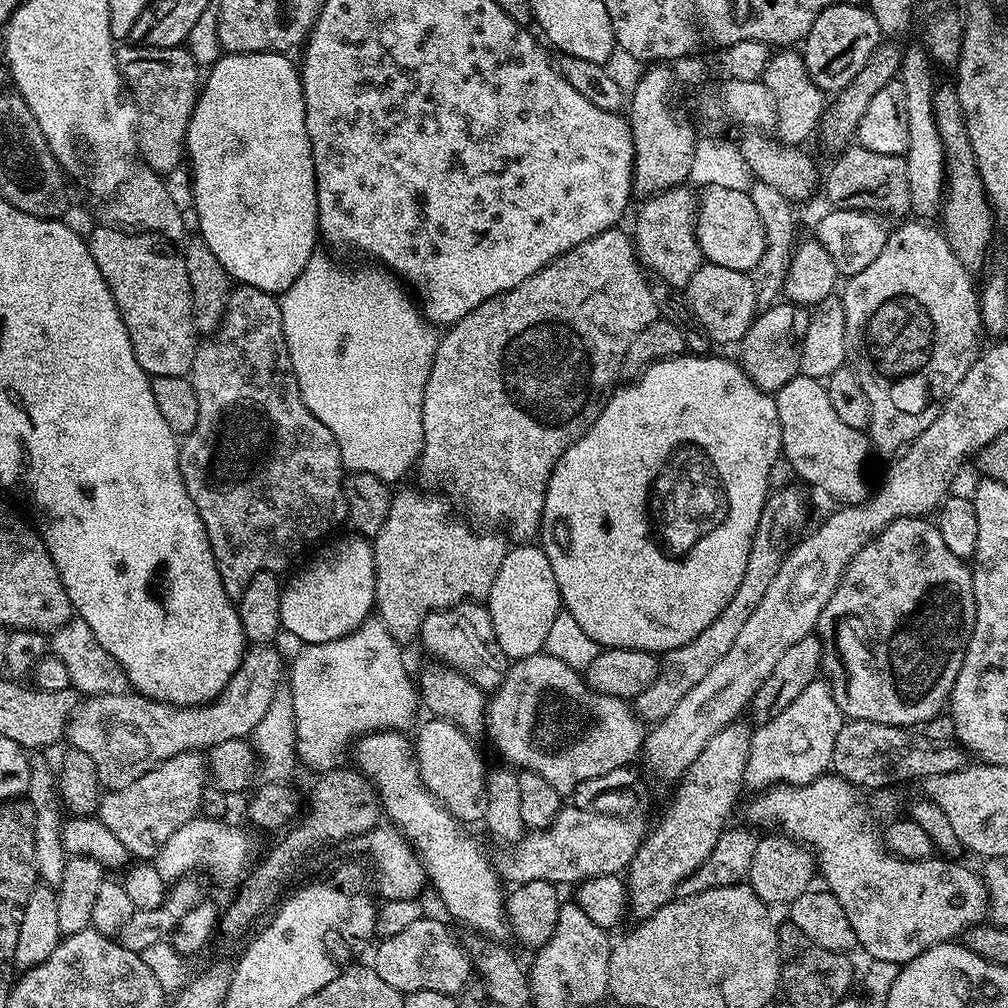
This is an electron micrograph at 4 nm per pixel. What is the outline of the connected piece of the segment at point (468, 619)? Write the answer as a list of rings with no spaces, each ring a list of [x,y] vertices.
[[[465,602],[453,608],[440,608],[432,612],[422,622],[418,644],[432,655],[429,657],[433,661],[457,668],[463,676],[485,690],[499,688],[510,667],[502,646],[498,646],[487,607],[480,602]]]

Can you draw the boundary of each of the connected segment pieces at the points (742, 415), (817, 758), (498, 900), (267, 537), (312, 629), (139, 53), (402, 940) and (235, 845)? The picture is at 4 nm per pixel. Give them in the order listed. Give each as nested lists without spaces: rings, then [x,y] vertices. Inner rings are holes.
[[[681,354],[671,358],[657,359],[647,365],[640,375],[635,377],[634,382],[628,382],[625,388],[617,387],[605,400],[604,408],[590,426],[590,430],[586,430],[582,438],[575,440],[564,451],[562,458],[558,458],[548,479],[544,513],[540,519],[538,544],[544,549],[546,558],[550,558],[550,566],[558,582],[563,611],[569,612],[574,622],[578,622],[578,626],[582,626],[582,630],[586,630],[586,634],[590,634],[590,638],[594,638],[594,642],[600,645],[601,649],[629,648],[630,650],[666,654],[678,646],[686,646],[691,640],[698,638],[698,634],[702,634],[702,630],[706,630],[706,626],[710,626],[714,618],[722,614],[726,602],[734,598],[734,590],[738,590],[744,577],[748,546],[754,542],[758,522],[764,513],[764,503],[768,501],[770,495],[768,479],[772,476],[776,456],[778,460],[782,452],[782,430],[778,422],[775,395],[763,392],[737,361],[735,364],[732,360],[723,360],[720,356],[712,355]],[[680,440],[700,440],[700,444],[704,444],[708,452],[716,455],[716,464],[720,464],[722,478],[728,480],[728,492],[732,504],[732,513],[728,520],[672,520],[672,524],[664,524],[664,520],[648,520],[648,516],[644,516],[644,488],[648,488],[648,480],[652,480],[652,472],[656,472],[657,463],[664,460],[668,449],[671,449],[675,441]],[[648,524],[656,524],[656,532],[660,532],[660,536],[652,536],[652,532],[648,532]]]
[[[818,678],[786,706],[777,716],[763,721],[753,731],[748,761],[744,771],[744,788],[767,790],[775,784],[808,784],[832,768],[832,755],[838,732],[846,723],[844,711],[834,700],[832,685]]]
[[[369,732],[357,739],[354,744],[354,752],[356,748],[356,761],[354,761],[355,767],[361,772],[361,774],[366,777],[368,781],[371,782],[373,788],[376,790],[377,796],[380,797],[380,803],[382,805],[382,812],[385,817],[388,816],[393,825],[399,828],[400,833],[404,835],[404,839],[411,844],[412,849],[416,851],[416,855],[420,857],[420,862],[424,866],[424,871],[426,873],[427,879],[430,881],[431,887],[432,884],[436,887],[436,892],[440,895],[440,900],[444,903],[444,908],[446,911],[449,912],[450,915],[453,916],[454,919],[457,920],[460,924],[465,924],[468,928],[473,928],[471,931],[473,933],[489,937],[493,940],[503,941],[505,939],[506,933],[509,931],[508,927],[508,918],[504,915],[504,901],[506,899],[506,892],[505,889],[500,889],[500,884],[502,885],[501,877],[498,875],[497,869],[494,867],[493,861],[492,864],[488,861],[488,856],[486,853],[480,849],[480,844],[478,841],[475,840],[472,836],[467,836],[464,833],[465,825],[461,823],[461,821],[455,820],[448,813],[445,808],[437,802],[432,795],[430,794],[430,790],[426,790],[426,786],[422,782],[422,778],[420,777],[420,767],[418,766],[418,762],[416,761],[416,750],[413,744],[413,741],[409,739],[405,733],[402,732]]]
[[[245,284],[233,287],[228,295],[228,305],[224,311],[224,317],[220,327],[207,338],[201,339],[196,346],[196,357],[192,363],[190,379],[194,386],[194,394],[198,394],[198,422],[190,434],[179,441],[180,446],[180,473],[182,482],[186,482],[186,490],[206,526],[208,541],[212,547],[212,553],[218,566],[218,574],[222,578],[222,586],[228,597],[233,602],[242,598],[242,590],[259,572],[270,572],[273,574],[283,573],[283,568],[292,564],[292,559],[303,550],[307,544],[323,538],[327,532],[332,532],[341,523],[348,519],[348,507],[344,497],[344,478],[346,469],[336,436],[306,410],[306,402],[302,402],[302,394],[298,390],[298,378],[294,374],[294,366],[290,362],[290,354],[286,346],[286,338],[282,330],[282,314],[280,313],[280,301],[273,293],[263,292],[254,286]]]
[[[359,534],[336,540],[312,568],[283,585],[280,593],[280,627],[300,639],[301,645],[334,642],[362,626],[373,615],[376,602],[376,571],[372,545]]]
[[[117,47],[116,65],[136,105],[138,156],[152,171],[167,174],[181,167],[192,111],[202,87],[202,72],[187,47]]]
[[[422,918],[412,923],[408,929],[401,930],[399,934],[383,937],[379,943],[375,945],[377,948],[374,961],[378,978],[382,978],[386,986],[394,986],[394,990],[398,990],[401,994],[414,990],[438,990],[438,994],[456,996],[469,987],[468,979],[474,976],[473,957],[469,956],[467,947],[463,943],[459,944],[455,934],[440,920]]]
[[[197,815],[187,820],[174,834],[170,834],[170,842],[162,846],[162,850],[154,858],[158,874],[169,882],[181,880],[184,876],[191,876],[197,870],[205,868],[213,872],[220,880],[235,885],[245,875],[244,863],[248,860],[248,840],[240,828],[228,824],[227,819],[211,820],[202,815]]]

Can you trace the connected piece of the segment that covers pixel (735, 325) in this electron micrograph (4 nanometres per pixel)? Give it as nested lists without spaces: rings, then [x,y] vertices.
[[[701,263],[686,285],[686,297],[695,323],[713,345],[739,345],[758,315],[755,280],[749,273],[729,270],[726,266]]]

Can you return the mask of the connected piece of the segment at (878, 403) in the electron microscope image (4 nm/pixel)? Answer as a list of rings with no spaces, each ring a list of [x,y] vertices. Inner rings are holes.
[[[908,218],[897,224],[900,225],[897,226],[896,232],[895,228],[889,231],[888,241],[882,254],[878,254],[878,258],[874,258],[874,262],[870,262],[870,266],[866,266],[866,270],[862,270],[862,274],[847,277],[845,284],[848,285],[844,288],[844,294],[842,293],[845,310],[845,338],[848,347],[847,363],[858,374],[858,382],[862,382],[862,390],[866,390],[866,398],[870,402],[870,422],[866,429],[866,435],[871,447],[875,451],[877,448],[882,455],[888,456],[887,458],[895,457],[901,449],[917,440],[930,426],[930,422],[934,422],[934,418],[938,418],[940,409],[944,407],[944,403],[950,398],[950,394],[958,386],[958,382],[962,382],[962,378],[966,378],[966,370],[970,370],[970,366],[976,361],[982,348],[982,343],[980,344],[980,336],[982,337],[980,297],[977,285],[972,285],[973,273],[968,272],[966,266],[962,266],[962,262],[958,262],[950,242],[937,225],[935,228],[932,222],[925,222],[920,218]]]

